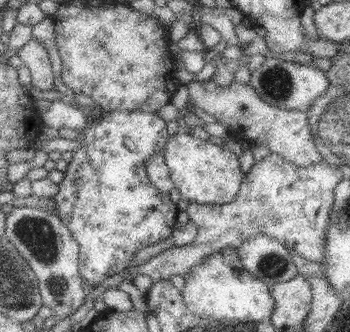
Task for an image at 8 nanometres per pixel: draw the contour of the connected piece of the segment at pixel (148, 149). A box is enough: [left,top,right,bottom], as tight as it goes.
[50,110,181,287]

